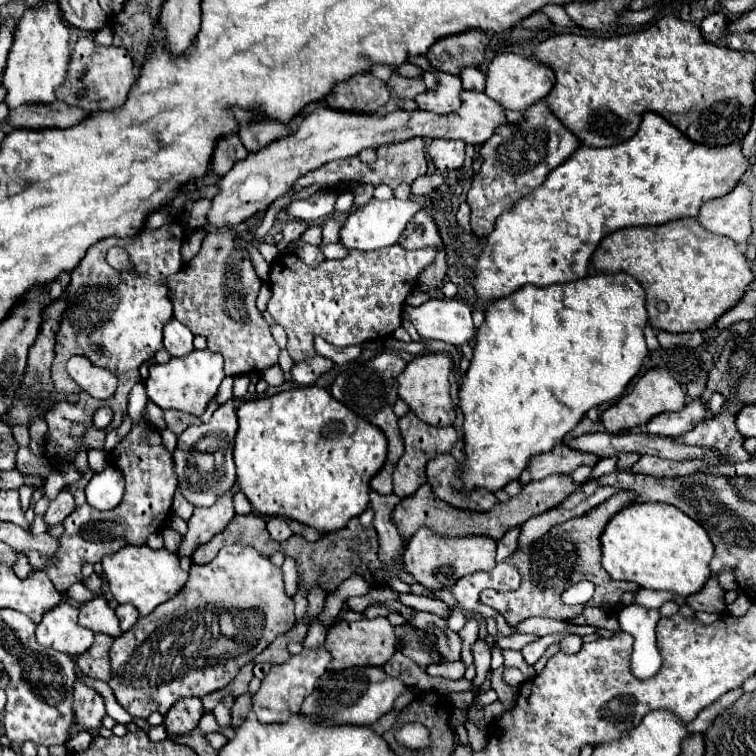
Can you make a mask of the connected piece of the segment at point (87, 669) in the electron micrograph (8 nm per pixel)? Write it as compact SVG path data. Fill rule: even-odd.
M95 634L93 646L77 658L77 666L85 676L103 680L103 682L111 680L111 664L109 664L111 644L113 644L113 638L105 634Z

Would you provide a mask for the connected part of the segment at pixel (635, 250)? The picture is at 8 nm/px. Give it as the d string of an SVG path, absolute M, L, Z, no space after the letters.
M679 218L659 226L633 226L633 228L615 230L613 234L601 240L599 250L595 250L593 254L591 264L595 266L595 270L603 270L603 272L623 270L633 278L637 278L647 292L649 324L653 328L667 332L707 330L745 296L749 284L755 280L751 262L741 252L739 244L733 242L731 238L713 232L709 234L709 230L705 230L701 222L697 222L697 218Z

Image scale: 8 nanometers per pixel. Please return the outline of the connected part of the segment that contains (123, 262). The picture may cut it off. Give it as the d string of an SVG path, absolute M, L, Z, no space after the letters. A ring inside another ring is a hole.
M111 248L107 252L107 262L117 270L129 268L129 258L127 258L127 252L123 248Z

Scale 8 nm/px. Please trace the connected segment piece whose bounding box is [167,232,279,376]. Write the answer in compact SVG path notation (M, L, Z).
M209 232L203 240L201 252L183 266L177 274L167 278L173 292L175 318L193 334L207 338L207 348L225 358L225 374L241 376L263 372L277 364L279 346L271 328L263 324L261 312L255 308L261 280L257 278L247 254L233 242L229 232Z

